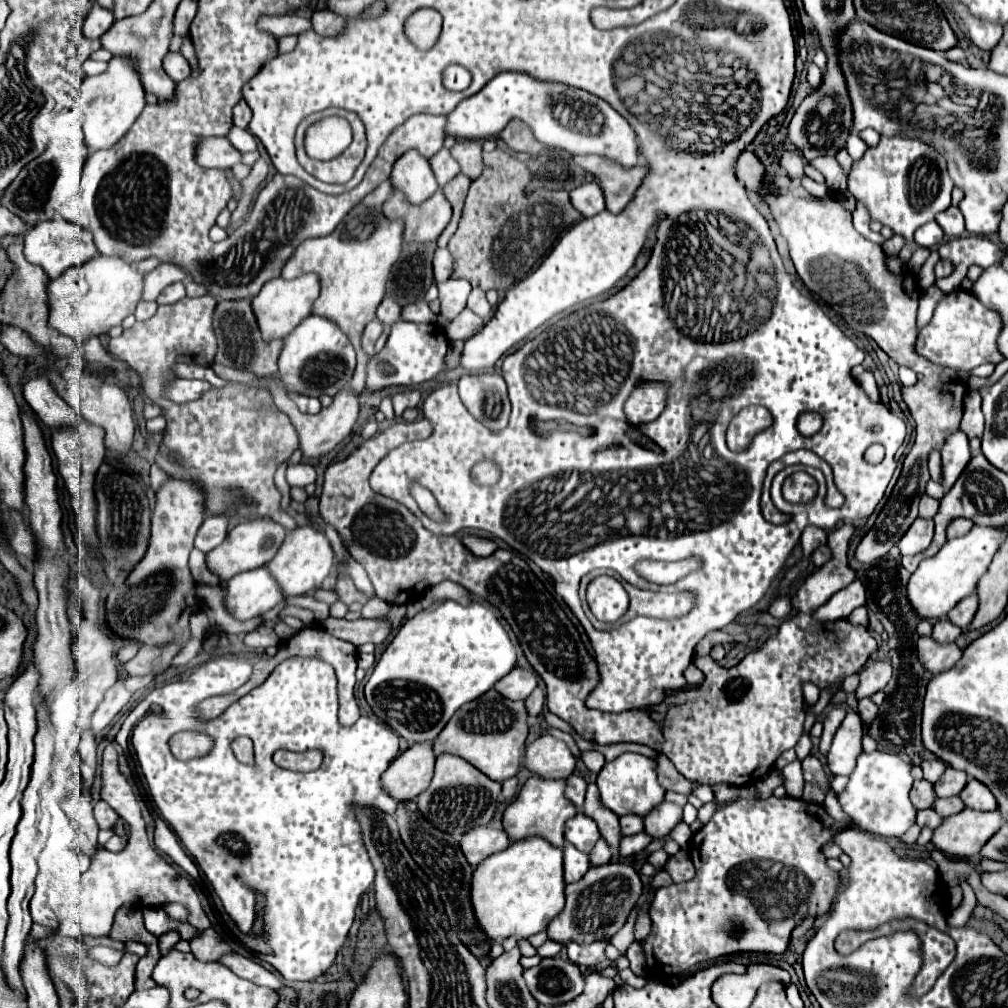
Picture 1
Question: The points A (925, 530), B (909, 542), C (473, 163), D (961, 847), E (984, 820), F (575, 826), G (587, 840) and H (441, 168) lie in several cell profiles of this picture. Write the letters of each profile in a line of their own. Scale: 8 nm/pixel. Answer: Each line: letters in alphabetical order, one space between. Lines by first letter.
A B
C
D E
F G
H

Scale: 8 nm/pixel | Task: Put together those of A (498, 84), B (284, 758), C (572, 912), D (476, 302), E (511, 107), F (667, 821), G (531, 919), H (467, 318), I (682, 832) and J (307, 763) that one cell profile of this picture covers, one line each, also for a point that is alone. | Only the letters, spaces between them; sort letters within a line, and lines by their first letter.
A E
B J
C
D
F
G
H
I

